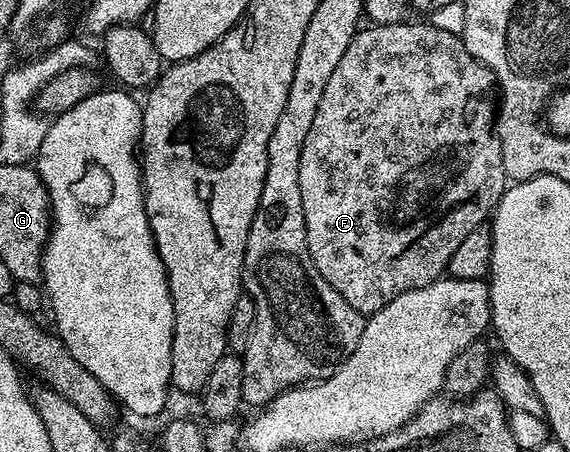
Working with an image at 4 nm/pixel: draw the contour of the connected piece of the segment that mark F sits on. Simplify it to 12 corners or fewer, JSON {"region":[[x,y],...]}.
{"region":[[367,24],[299,179],[358,314],[444,277],[509,185],[460,35]]}

